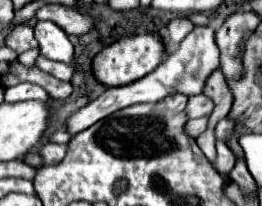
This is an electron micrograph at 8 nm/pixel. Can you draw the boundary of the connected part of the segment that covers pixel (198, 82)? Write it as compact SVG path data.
M195 27L181 43L179 47L167 55L165 63L161 63L153 73L145 75L139 81L133 81L123 87L111 87L85 107L81 107L77 113L67 117L67 131L69 133L79 133L83 129L89 129L97 121L113 115L115 111L121 111L125 107L137 105L137 103L153 103L169 97L171 93L183 93L183 95L199 95L205 89L205 83L213 71L219 69L219 47L215 43L215 31L211 27Z

